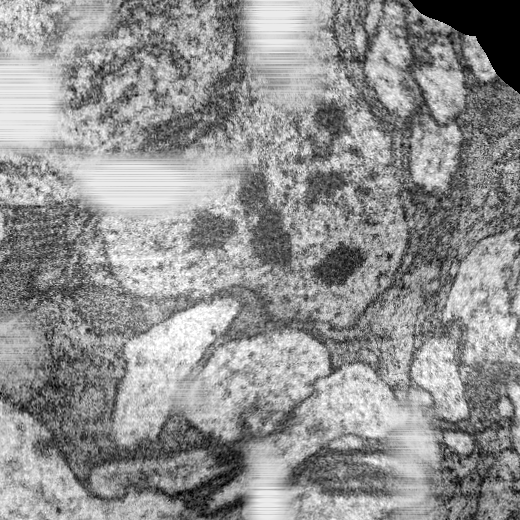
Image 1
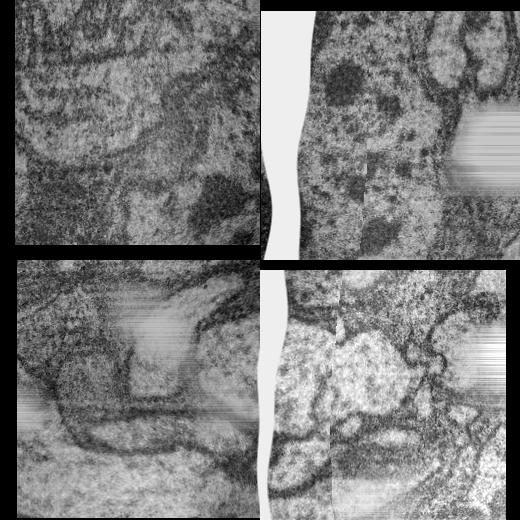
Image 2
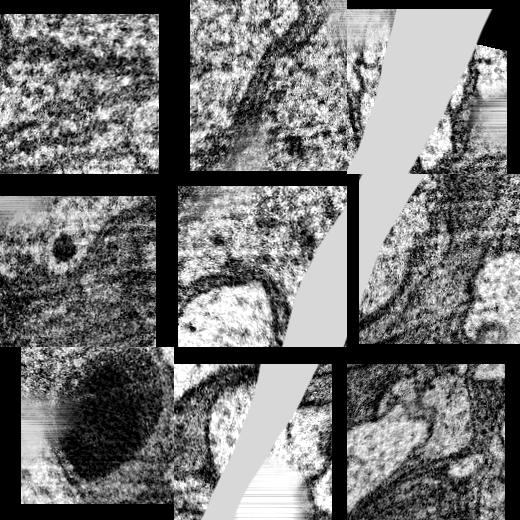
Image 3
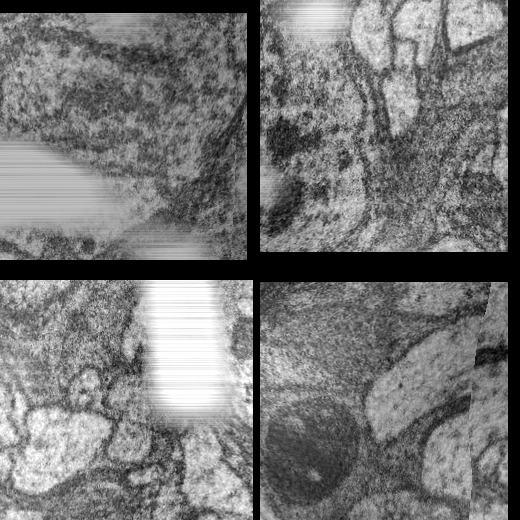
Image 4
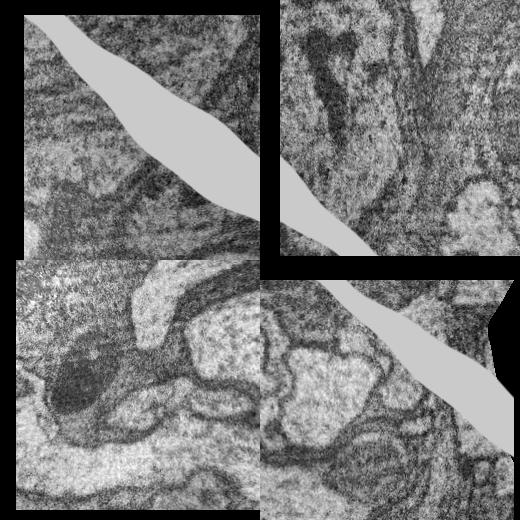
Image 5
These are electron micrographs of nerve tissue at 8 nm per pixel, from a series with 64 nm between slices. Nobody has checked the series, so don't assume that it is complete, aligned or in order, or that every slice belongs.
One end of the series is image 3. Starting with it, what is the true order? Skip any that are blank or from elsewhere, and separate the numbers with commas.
3, 4, 5, 2, 1

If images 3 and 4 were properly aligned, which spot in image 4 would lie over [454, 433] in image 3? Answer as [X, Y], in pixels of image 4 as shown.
[137, 438]

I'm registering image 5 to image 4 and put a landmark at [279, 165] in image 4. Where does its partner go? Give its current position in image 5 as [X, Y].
[316, 69]

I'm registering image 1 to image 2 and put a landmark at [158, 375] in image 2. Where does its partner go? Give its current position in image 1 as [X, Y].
[155, 408]

